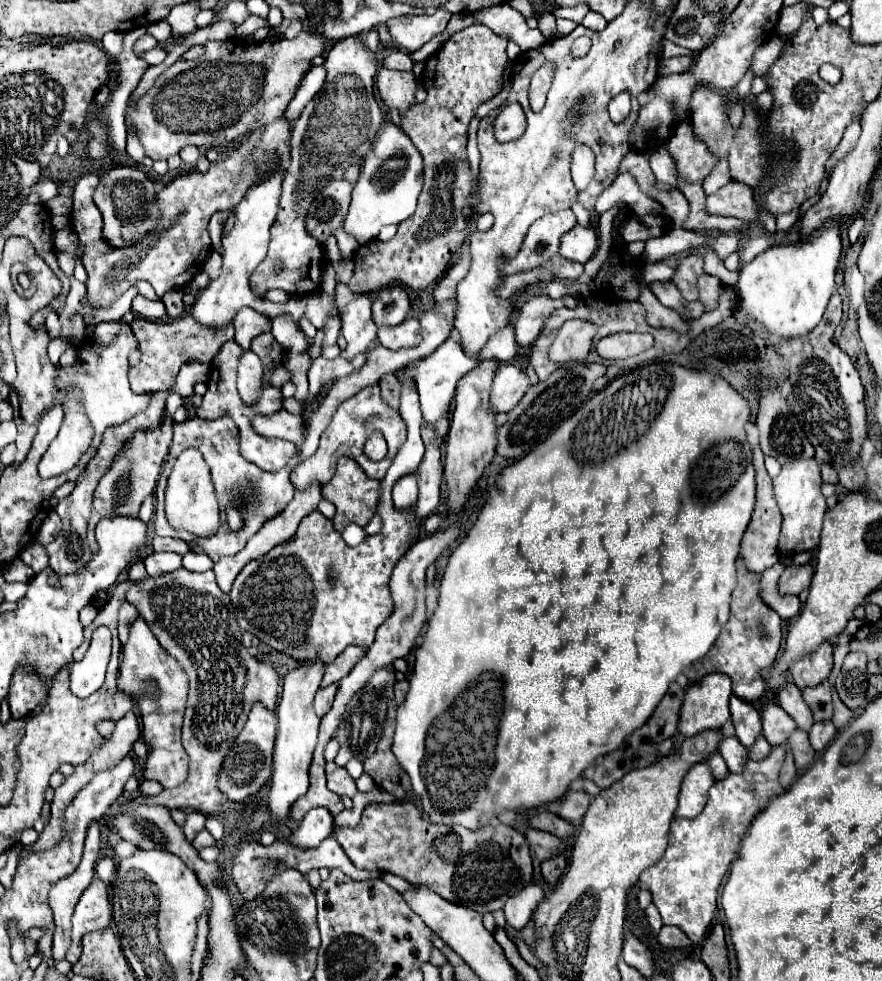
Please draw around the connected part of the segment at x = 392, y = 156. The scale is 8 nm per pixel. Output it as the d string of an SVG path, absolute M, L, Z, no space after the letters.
M384 120L380 124L380 130L376 132L372 150L364 158L360 178L354 186L350 210L344 220L346 232L356 236L360 244L366 244L368 240L378 236L382 226L400 224L410 218L416 210L416 200L422 190L422 170L424 164L420 152L416 150L412 140L408 140L408 134L394 122Z

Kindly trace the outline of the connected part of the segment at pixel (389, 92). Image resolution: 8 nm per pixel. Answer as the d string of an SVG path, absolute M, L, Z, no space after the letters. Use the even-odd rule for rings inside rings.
M382 68L378 72L376 86L378 86L382 102L390 108L398 108L400 114L404 114L414 104L416 76L412 72Z

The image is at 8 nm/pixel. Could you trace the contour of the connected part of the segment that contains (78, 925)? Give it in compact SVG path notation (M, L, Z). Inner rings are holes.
M92 882L80 902L76 904L72 916L72 944L66 952L66 960L76 964L82 954L82 936L88 932L100 932L110 926L112 918L112 904L108 900L108 890L104 882Z

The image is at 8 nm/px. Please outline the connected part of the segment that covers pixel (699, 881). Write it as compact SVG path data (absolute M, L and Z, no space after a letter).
M776 746L764 760L748 760L740 774L728 774L724 780L716 780L710 788L704 812L692 820L672 820L664 856L640 874L640 888L652 892L664 924L682 928L694 944L706 938L718 908L718 888L730 868L730 862L736 858L736 850L740 848L740 840L746 834L748 824L760 810L764 810L764 806L768 806L770 798L784 792L778 782L784 758L786 748Z

